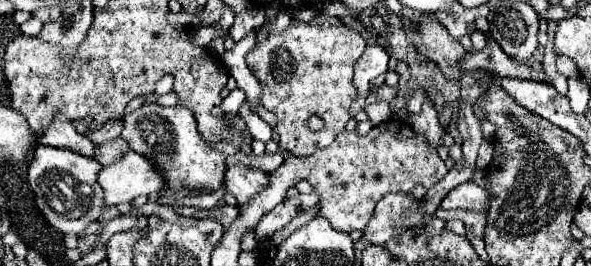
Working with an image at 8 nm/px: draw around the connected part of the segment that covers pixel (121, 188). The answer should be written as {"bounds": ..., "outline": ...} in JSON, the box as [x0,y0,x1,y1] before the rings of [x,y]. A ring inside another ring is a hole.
{"bounds":[98,151,166,205],"outline":[[[136,151],[126,153],[126,157],[114,165],[106,165],[98,175],[98,183],[104,189],[106,205],[130,203],[136,197],[148,197],[166,187],[162,171]]]}

